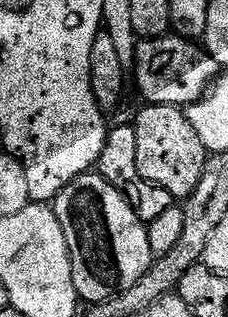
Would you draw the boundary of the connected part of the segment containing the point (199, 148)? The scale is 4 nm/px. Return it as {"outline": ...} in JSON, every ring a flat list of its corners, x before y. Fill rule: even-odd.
{"outline":[[147,104,136,114,133,127,137,134,137,170,141,170,141,178,153,186,161,186,161,190,169,190,176,201,186,201,197,190,197,182,201,182,209,153,201,138,197,138,197,130,189,126,184,109,173,104]]}

